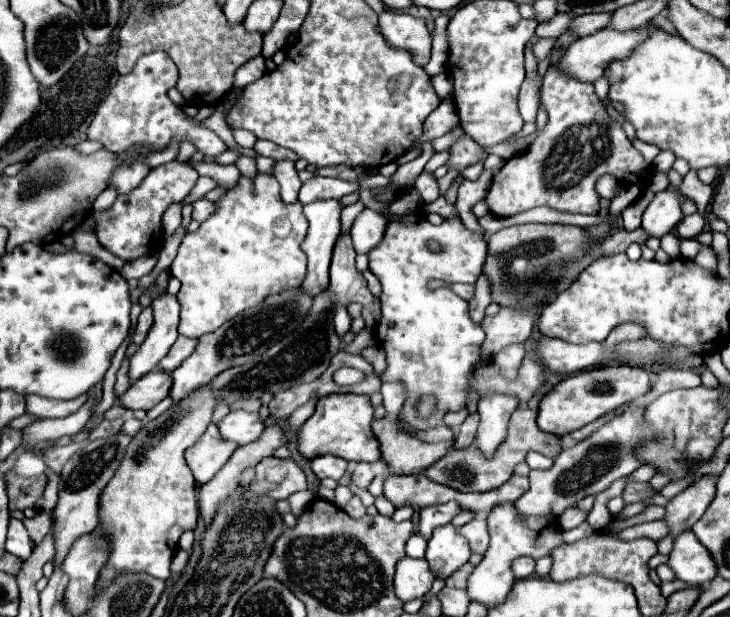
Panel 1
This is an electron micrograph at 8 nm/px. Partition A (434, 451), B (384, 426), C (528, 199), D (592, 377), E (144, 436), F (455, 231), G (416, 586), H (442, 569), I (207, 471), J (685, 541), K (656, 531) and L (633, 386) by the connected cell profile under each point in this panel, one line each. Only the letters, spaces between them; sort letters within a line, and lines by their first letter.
A B
C
D L
E
F
G
H
I
J
K

